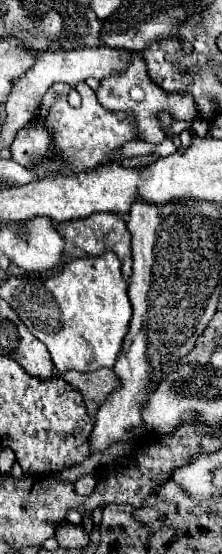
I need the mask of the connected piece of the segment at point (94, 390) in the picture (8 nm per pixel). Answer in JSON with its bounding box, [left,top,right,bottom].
[60,368,118,416]

